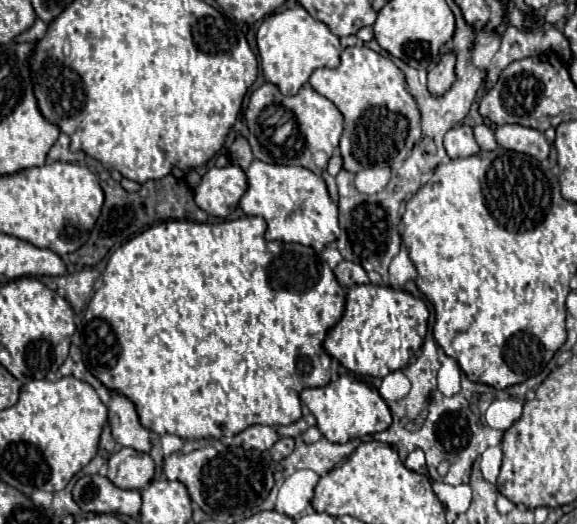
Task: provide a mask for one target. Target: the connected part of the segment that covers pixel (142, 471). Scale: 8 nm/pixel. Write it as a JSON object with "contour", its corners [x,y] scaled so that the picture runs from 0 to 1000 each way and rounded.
{"contour":[[[208,855],[187,878],[187,916],[205,931],[246,935],[267,908],[267,882],[260,866],[232,855]]]}

